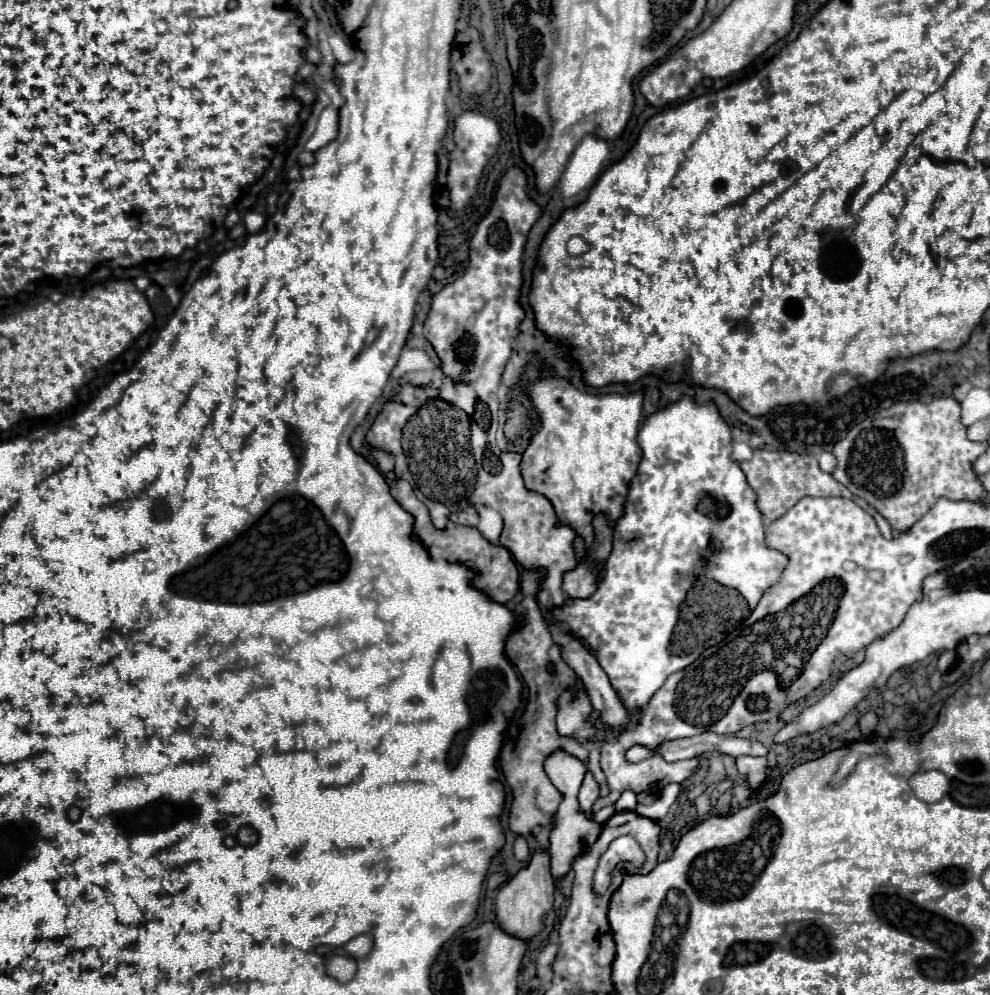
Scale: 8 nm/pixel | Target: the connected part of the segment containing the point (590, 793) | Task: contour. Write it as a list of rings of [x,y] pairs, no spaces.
[[[587,773],[587,775],[585,775],[585,781],[583,781],[583,785],[581,785],[581,791],[579,791],[579,805],[581,805],[581,809],[583,809],[585,813],[591,811],[591,809],[593,809],[593,803],[597,801],[597,797],[599,797],[599,787],[597,787],[593,775]]]

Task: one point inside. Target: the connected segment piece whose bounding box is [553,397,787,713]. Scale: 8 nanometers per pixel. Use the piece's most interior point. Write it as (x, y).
(689, 557)

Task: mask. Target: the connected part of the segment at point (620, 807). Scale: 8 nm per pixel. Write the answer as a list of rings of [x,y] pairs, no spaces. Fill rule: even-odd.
[[[625,791],[625,795],[621,795],[615,803],[615,811],[635,811],[637,805],[637,795],[633,795],[633,791]]]

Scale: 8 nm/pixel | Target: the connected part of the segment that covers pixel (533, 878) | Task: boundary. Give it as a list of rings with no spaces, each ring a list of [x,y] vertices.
[[[537,849],[529,863],[517,871],[515,877],[511,877],[507,883],[499,887],[495,905],[497,905],[497,923],[507,933],[521,937],[521,939],[533,939],[543,929],[543,919],[547,911],[553,907],[553,893],[555,893],[555,881],[549,871],[549,853],[545,849]]]

